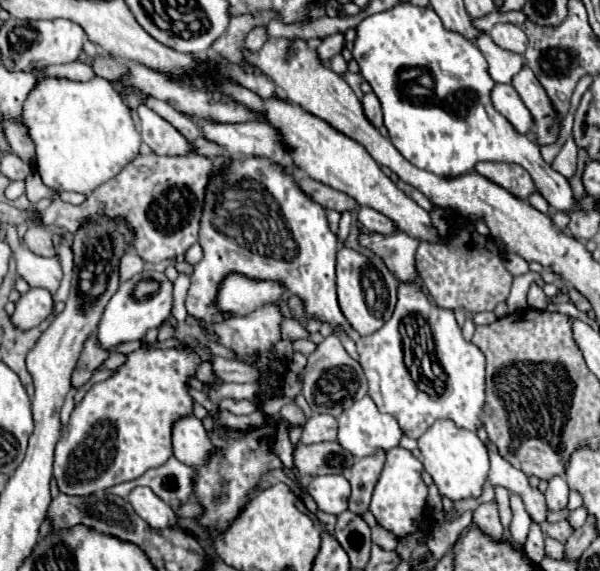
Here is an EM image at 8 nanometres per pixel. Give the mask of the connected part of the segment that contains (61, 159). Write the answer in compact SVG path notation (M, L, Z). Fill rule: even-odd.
M95 76L87 82L75 82L69 78L43 78L23 102L23 114L19 118L25 124L27 134L35 144L35 170L39 172L45 186L63 192L81 192L89 194L107 180L115 178L119 170L139 154L141 134L135 128L131 110L125 106L119 92L101 76Z

